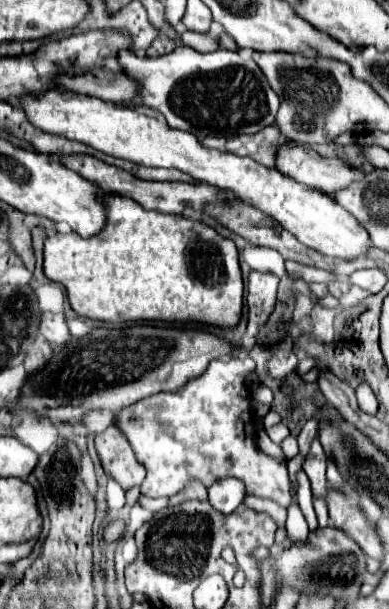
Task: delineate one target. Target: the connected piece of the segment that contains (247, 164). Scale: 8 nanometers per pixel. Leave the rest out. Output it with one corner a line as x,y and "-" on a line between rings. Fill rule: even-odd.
63,89
49,91
47,95
27,95
27,99
21,99
21,103
27,119
47,133
81,141
97,151
103,151
105,155
127,159
137,165
175,167
189,173
197,181
215,185
219,189
229,189
239,201
257,207
265,215
277,219
303,245
327,257
351,261
367,255
373,249
367,229
349,211
335,203
333,197
305,187
295,179
281,175
277,169
255,163
253,159
207,149
195,135
171,129
165,117
147,105
115,105

